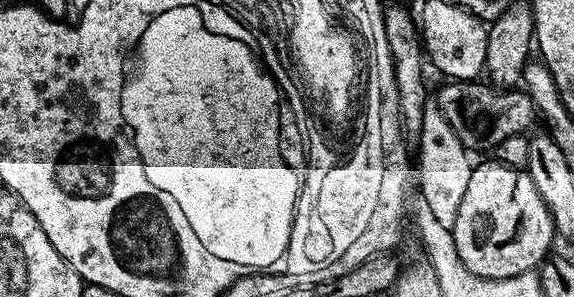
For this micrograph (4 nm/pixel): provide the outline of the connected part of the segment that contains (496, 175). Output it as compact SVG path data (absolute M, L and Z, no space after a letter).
M497 158L473 165L452 231L460 262L472 274L489 280L535 271L547 259L550 243L556 240L550 211L529 171L501 164Z

